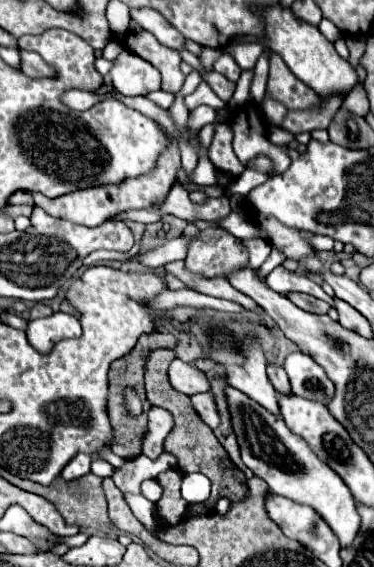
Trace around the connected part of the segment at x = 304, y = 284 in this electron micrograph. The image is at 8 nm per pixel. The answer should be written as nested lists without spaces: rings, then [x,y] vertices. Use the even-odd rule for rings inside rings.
[[[275,267],[275,269],[267,275],[267,285],[269,285],[273,291],[281,293],[281,295],[291,293],[291,291],[299,291],[299,293],[307,293],[307,295],[313,295],[313,297],[317,297],[317,299],[323,299],[323,301],[327,301],[331,307],[335,307],[333,299],[331,299],[317,283],[313,283],[313,281],[309,279],[309,275],[305,275],[305,273],[289,273],[289,271],[285,271],[283,267]]]

